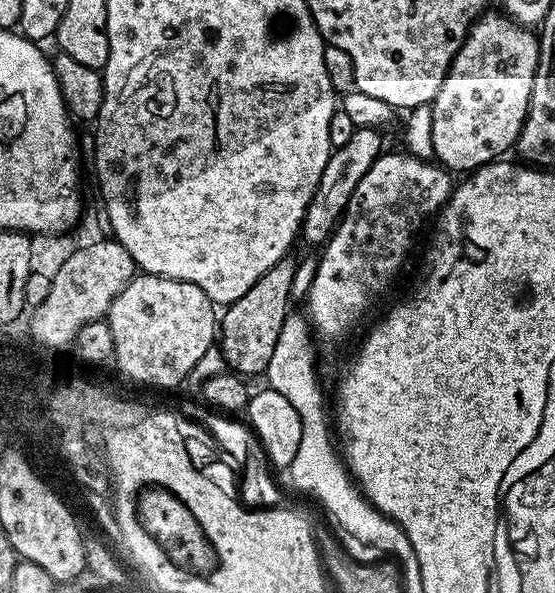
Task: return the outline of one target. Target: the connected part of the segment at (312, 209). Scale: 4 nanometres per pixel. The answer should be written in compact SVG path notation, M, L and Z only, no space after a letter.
M357 128L354 134L350 134L350 142L346 142L346 146L335 149L328 157L326 170L322 170L322 178L310 198L304 220L300 223L301 241L305 240L310 247L317 247L316 249L328 243L328 239L336 231L340 217L348 208L350 198L354 194L354 186L362 182L366 170L370 170L370 166L374 166L374 162L382 155L385 145L383 146L384 140L380 136L383 135L375 128Z

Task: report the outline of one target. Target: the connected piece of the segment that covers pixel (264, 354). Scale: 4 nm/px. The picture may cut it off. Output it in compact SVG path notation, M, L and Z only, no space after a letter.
M295 255L283 256L242 298L227 305L218 320L218 347L224 355L224 363L231 371L245 377L253 378L267 373L278 334L282 334L282 322L290 315L288 303L292 300L292 287L296 284Z

